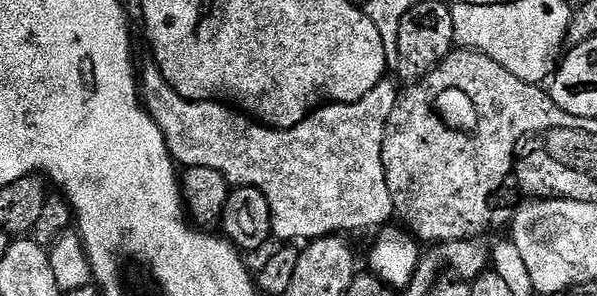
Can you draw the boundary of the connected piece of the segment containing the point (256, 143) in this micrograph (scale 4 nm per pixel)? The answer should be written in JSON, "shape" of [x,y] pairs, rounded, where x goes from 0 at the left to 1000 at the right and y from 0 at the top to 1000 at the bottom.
{"shape":[[[248,220],[236,240],[236,348],[256,412],[266,426],[270,449],[280,480],[280,500],[286,520],[286,534],[295,554],[315,564],[342,564],[343,571],[363,571],[374,588],[382,622],[399,625],[404,632],[429,632],[444,652],[444,666],[451,679],[454,706],[454,787],[456,797],[467,814],[501,814],[494,807],[508,807],[506,814],[519,814],[523,807],[538,807],[544,794],[558,794],[563,787],[581,787],[575,780],[601,780],[606,767],[640,770],[662,726],[662,696],[658,693],[658,666],[652,666],[652,625],[645,611],[645,557],[642,554],[642,466],[645,463],[645,436],[652,395],[658,382],[662,348],[668,334],[670,297],[662,294],[663,270],[655,260],[645,260],[635,284],[628,291],[618,314],[611,314],[611,328],[605,328],[590,348],[551,348],[526,375],[514,392],[511,409],[501,412],[497,422],[481,439],[451,429],[417,399],[412,385],[380,358],[367,341],[348,341],[343,348],[330,348],[325,334],[312,334],[303,328],[303,314],[296,314],[296,301],[290,301],[290,287],[283,287],[283,274],[276,274],[276,260],[270,247],[270,233],[258,220]]]}

